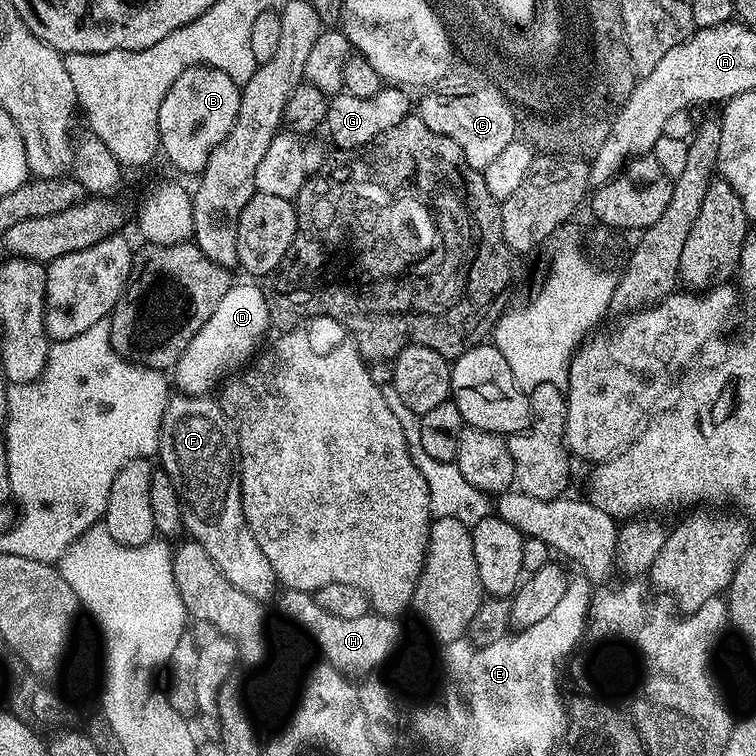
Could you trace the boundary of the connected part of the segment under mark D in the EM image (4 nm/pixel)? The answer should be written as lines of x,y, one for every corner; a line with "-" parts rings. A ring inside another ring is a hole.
233,283
226,298
218,302
218,310
206,318
202,330
194,334
190,346
186,346
179,362
174,365
175,387
177,384
180,387
177,389
185,396
208,396
216,383
219,385
225,378
243,369
257,355
260,339
268,332
268,324
270,328
268,300
263,290
252,284

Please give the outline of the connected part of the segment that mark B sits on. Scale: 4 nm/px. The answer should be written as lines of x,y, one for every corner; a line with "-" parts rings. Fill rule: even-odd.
195,64
193,68
182,70
170,86
170,90
162,98
162,106
158,110
158,134
160,135
159,151
180,172
199,174
204,171
206,162
214,150
230,134
230,126
234,126
234,118
238,118
241,85
235,84
222,70
210,64

